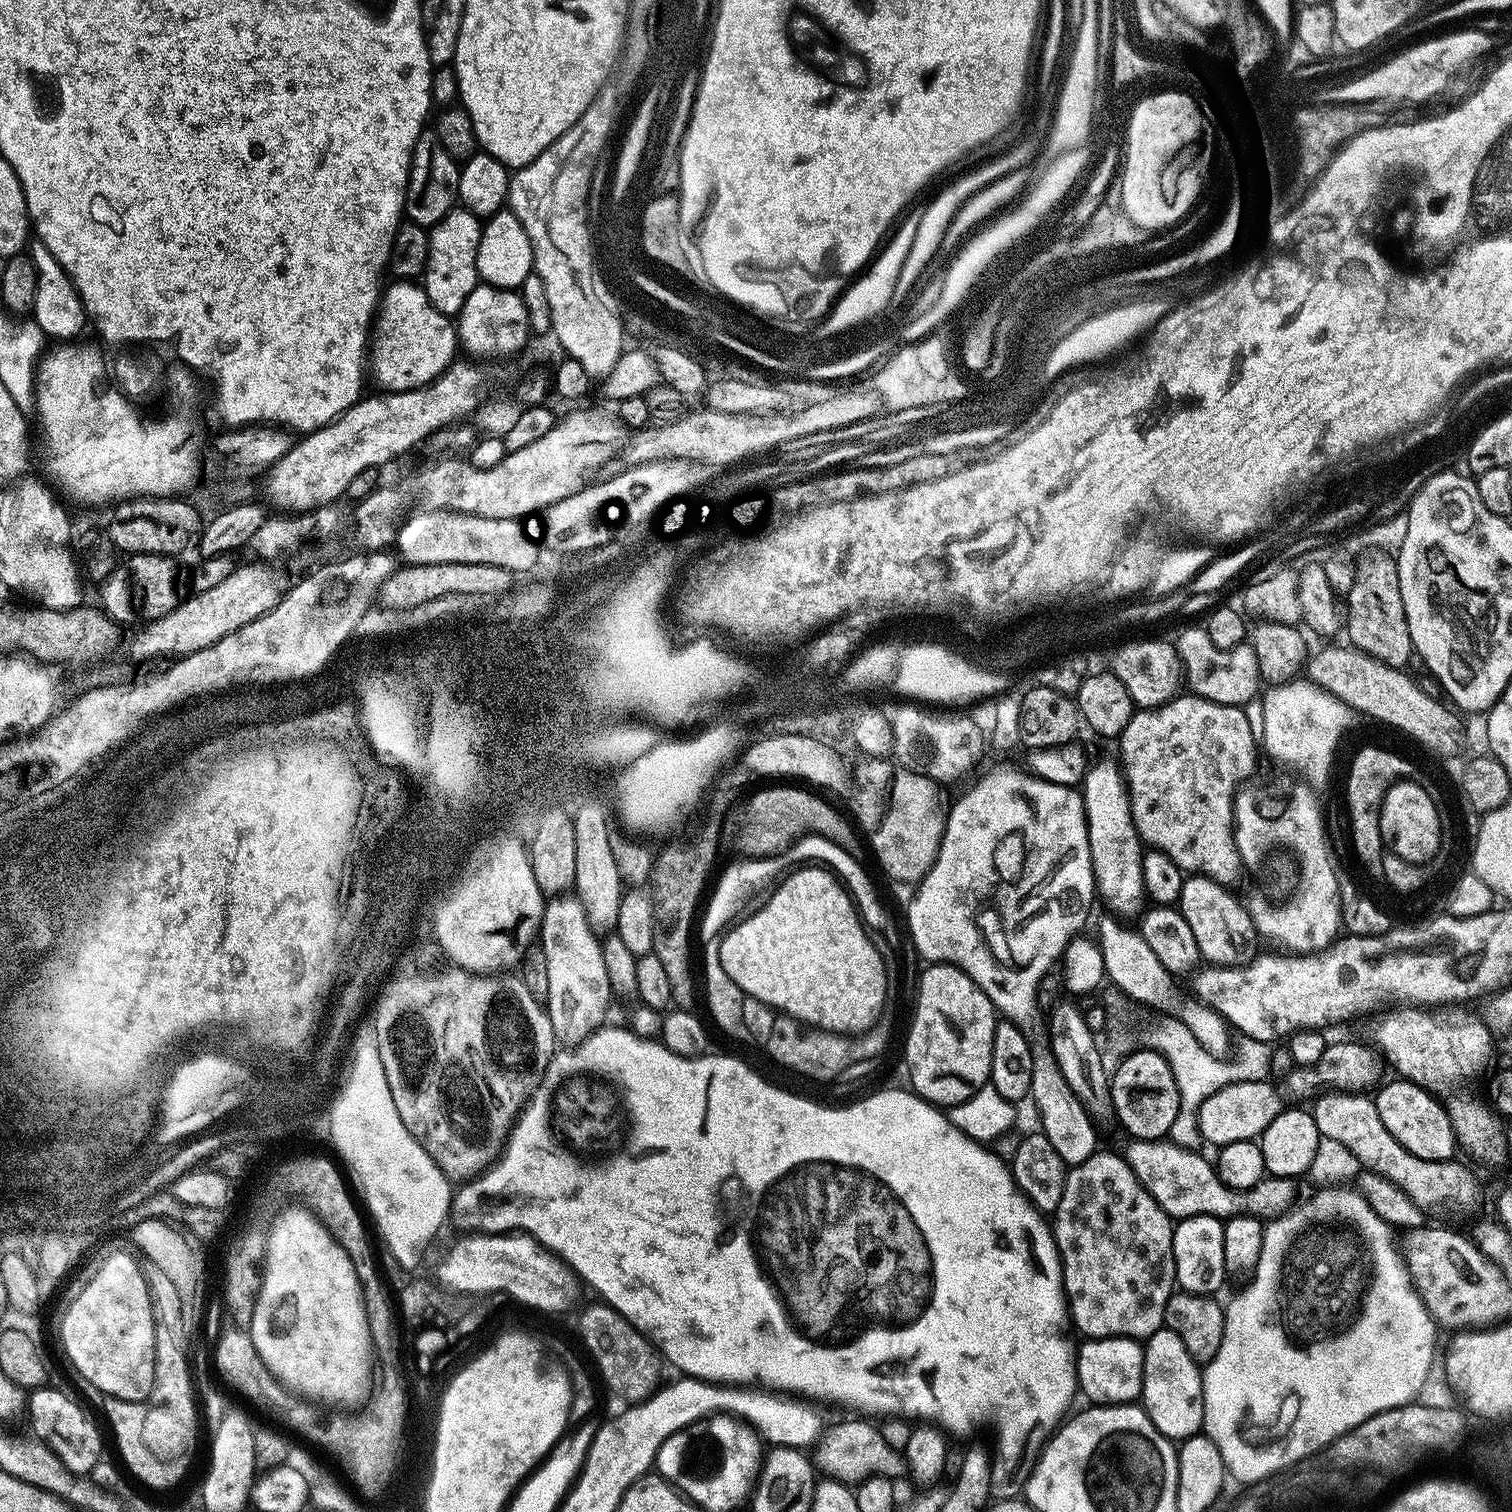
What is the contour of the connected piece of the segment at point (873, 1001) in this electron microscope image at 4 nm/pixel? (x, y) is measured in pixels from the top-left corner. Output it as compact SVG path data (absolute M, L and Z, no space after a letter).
M800 872L800 876L792 876L792 880L788 880L788 884L784 884L781 888L780 895L772 902L770 907L760 912L760 916L756 916L756 920L748 921L742 928L736 930L729 936L724 943L724 968L728 968L728 972L732 972L732 976L736 976L736 980L740 980L740 984L744 984L744 995L753 996L766 1003L772 1009L779 1010L785 1016L792 1016L804 1025L819 1028L822 1031L830 1031L845 1034L857 1034L866 1032L874 1027L875 1022L885 1011L884 999L888 996L888 984L890 977L886 974L886 970L882 966L882 958L878 954L878 950L874 950L874 942L870 942L866 928L861 923L860 913L857 907L848 897L847 891L840 891L828 876L820 872Z

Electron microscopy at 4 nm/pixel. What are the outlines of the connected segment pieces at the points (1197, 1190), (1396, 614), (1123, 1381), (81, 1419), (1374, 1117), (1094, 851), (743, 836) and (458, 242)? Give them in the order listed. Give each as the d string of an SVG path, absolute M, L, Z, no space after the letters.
M1171 1139L1137 1140L1122 1152L1130 1170L1142 1186L1162 1206L1162 1210L1177 1221L1191 1216L1217 1216L1225 1222L1234 1216L1255 1216L1261 1222L1283 1216L1297 1203L1295 1179L1286 1176L1268 1176L1249 1188L1231 1188L1216 1173L1213 1161L1199 1156L1199 1151L1173 1144Z
M1373 550L1364 556L1354 586L1346 597L1348 604L1348 636L1351 647L1360 649L1368 656L1403 669L1404 663L1414 656L1406 610L1402 606L1402 590L1395 573L1396 558L1391 551Z
M1107 1336L1101 1340L1085 1339L1076 1354L1076 1383L1096 1406L1130 1404L1140 1400L1144 1385L1144 1349L1141 1341L1125 1336Z
M53 1386L35 1389L26 1400L26 1416L32 1419L35 1439L58 1454L58 1458L76 1476L88 1476L92 1467L105 1455L104 1440L96 1424L67 1396Z
M1327 1091L1312 1106L1315 1125L1321 1136L1343 1144L1356 1156L1365 1171L1378 1173L1394 1182L1427 1215L1462 1218L1478 1208L1482 1192L1477 1178L1458 1160L1426 1160L1412 1155L1384 1127L1375 1101L1364 1094Z
M1115 759L1112 760L1100 760L1097 764L1095 761L1082 781L1084 813L1090 838L1090 862L1099 899L1104 899L1108 907L1105 909L1120 918L1136 918L1146 908L1146 893L1142 882L1142 858L1146 848L1134 826L1128 786L1124 782L1121 765Z
M788 782L777 784L780 784L777 788L764 788L748 800L748 809L744 812L740 833L736 836L736 848L741 857L780 856L806 836L821 836L834 842L842 850L859 853L862 836L857 825L849 817L848 821L830 801L815 796L820 794L804 786L793 786Z
M456 206L429 231L430 254L422 273L422 287L434 307L449 318L460 312L466 298L477 286L476 259L481 227L481 217L463 206Z

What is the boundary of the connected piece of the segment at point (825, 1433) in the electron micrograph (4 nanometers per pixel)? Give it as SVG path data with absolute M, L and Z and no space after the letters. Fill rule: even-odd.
M856 1418L860 1420L846 1420L830 1427L828 1425L821 1431L820 1436L817 1437L817 1442L812 1453L813 1465L817 1471L828 1477L842 1481L847 1484L857 1484L865 1480L865 1478L876 1475L883 1475L889 1478L901 1477L906 1470L906 1465L899 1451L891 1449L884 1438L881 1436L880 1428L872 1426L870 1423L864 1421L867 1419Z

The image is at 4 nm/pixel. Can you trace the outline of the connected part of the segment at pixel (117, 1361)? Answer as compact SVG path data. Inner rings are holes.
M126 1251L122 1256L115 1256L115 1259L104 1264L104 1271L99 1275L87 1278L86 1286L77 1294L72 1300L72 1305L64 1312L64 1321L60 1324L60 1344L64 1347L64 1352L68 1355L70 1363L76 1367L76 1372L88 1384L93 1384L100 1392L105 1392L105 1397L114 1400L147 1400L152 1393L154 1386L154 1378L156 1377L156 1370L158 1367L158 1357L156 1354L156 1326L158 1323L157 1317L152 1317L152 1296L148 1293L148 1280L144 1277L144 1272L140 1269L141 1261L134 1255L131 1260L128 1260L128 1252Z

